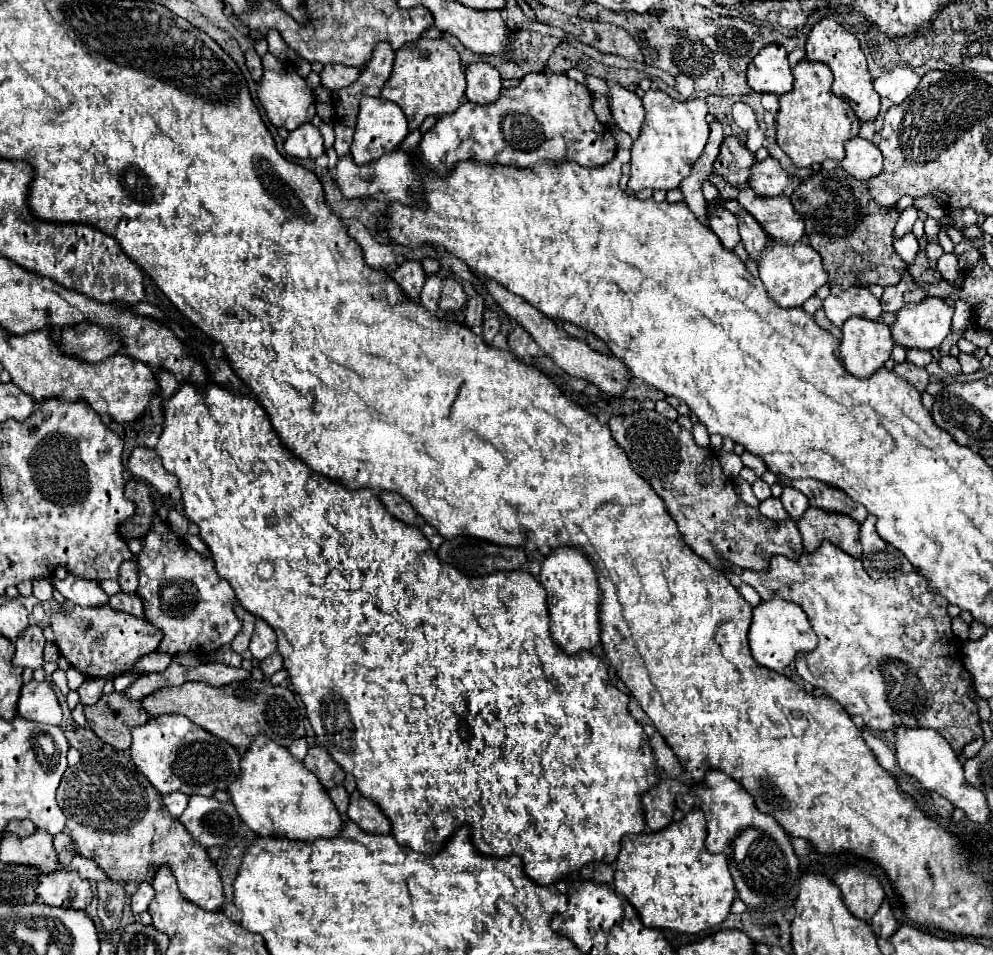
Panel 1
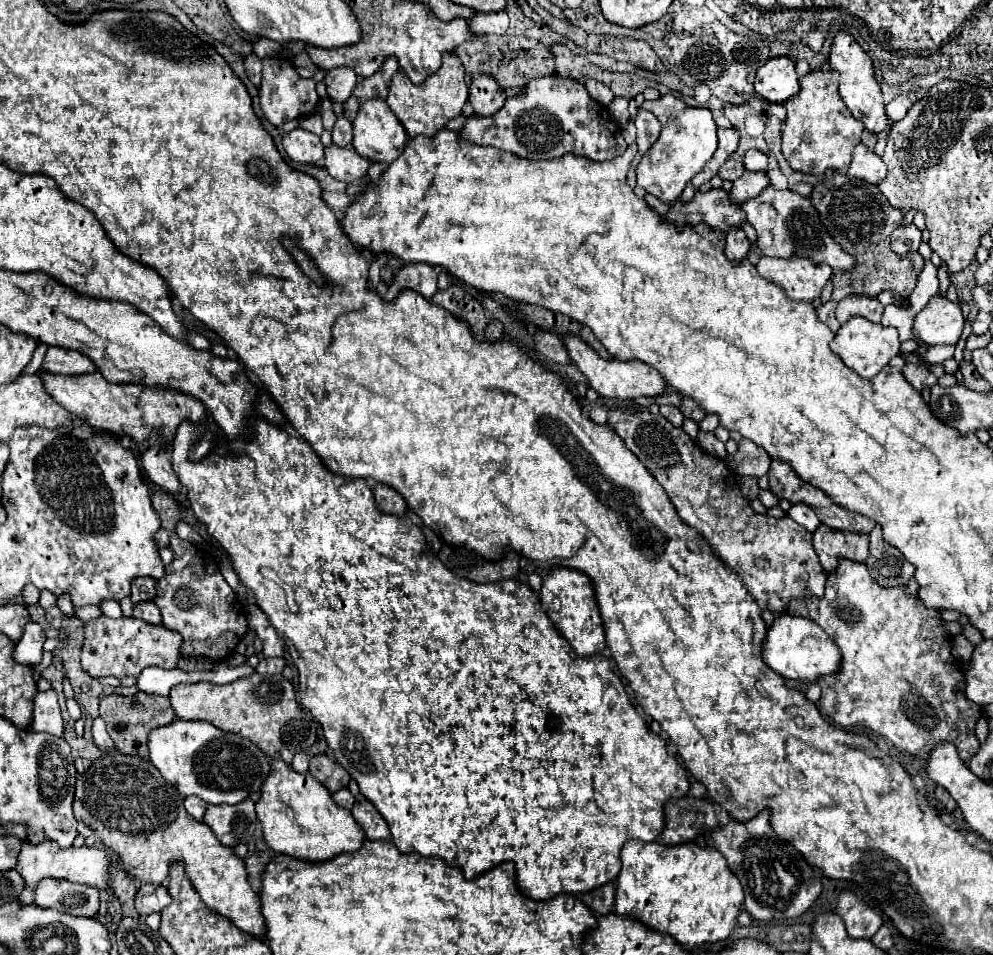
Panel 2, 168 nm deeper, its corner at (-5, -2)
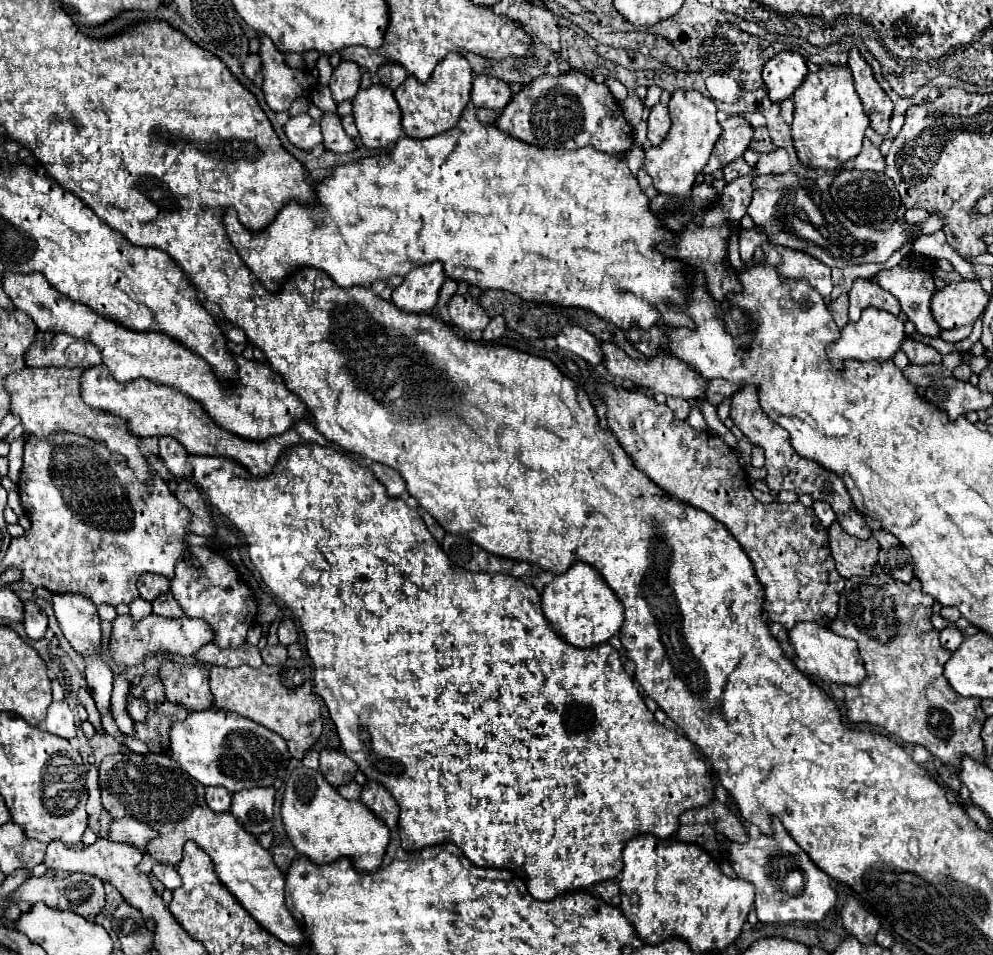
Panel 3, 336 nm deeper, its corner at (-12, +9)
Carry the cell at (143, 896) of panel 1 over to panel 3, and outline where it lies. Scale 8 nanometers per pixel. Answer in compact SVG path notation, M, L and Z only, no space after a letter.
M156 863L154 869L152 869L152 875L170 891L178 889L180 887L180 875L176 871L176 867L172 865L162 865L162 863Z

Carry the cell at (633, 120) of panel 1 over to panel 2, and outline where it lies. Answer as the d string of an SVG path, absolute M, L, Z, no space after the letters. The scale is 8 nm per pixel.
M639 110L637 118L633 120L637 126L637 146L639 152L643 154L645 150L649 150L653 146L653 142L657 140L659 132L661 132L661 124L655 120L655 116L647 110Z

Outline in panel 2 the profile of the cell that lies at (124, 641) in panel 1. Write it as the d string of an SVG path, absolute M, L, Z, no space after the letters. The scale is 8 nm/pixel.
M101 616L97 620L85 622L85 644L81 650L81 666L91 678L105 676L139 676L147 666L159 668L177 668L181 658L181 634L173 632L165 626L153 626L137 618L107 618Z

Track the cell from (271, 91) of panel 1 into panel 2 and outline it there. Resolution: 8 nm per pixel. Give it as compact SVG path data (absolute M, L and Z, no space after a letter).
M273 56L273 58L265 58L263 60L263 82L259 86L259 98L261 98L261 110L263 116L273 124L273 126L281 126L287 120L295 120L301 116L307 116L311 112L315 112L319 96L315 92L315 82L309 78L301 78L291 60L283 58L283 56Z

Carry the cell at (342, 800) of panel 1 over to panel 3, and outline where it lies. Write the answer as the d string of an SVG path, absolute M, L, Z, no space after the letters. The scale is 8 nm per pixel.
M350 781L350 783L344 783L338 787L338 793L344 799L360 799L360 791L362 791L362 787L356 781Z

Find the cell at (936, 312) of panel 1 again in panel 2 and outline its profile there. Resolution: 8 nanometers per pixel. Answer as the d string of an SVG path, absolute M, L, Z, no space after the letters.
M935 296L915 316L913 336L925 346L957 344L963 332L963 322L963 312L957 302L951 302L945 296Z

